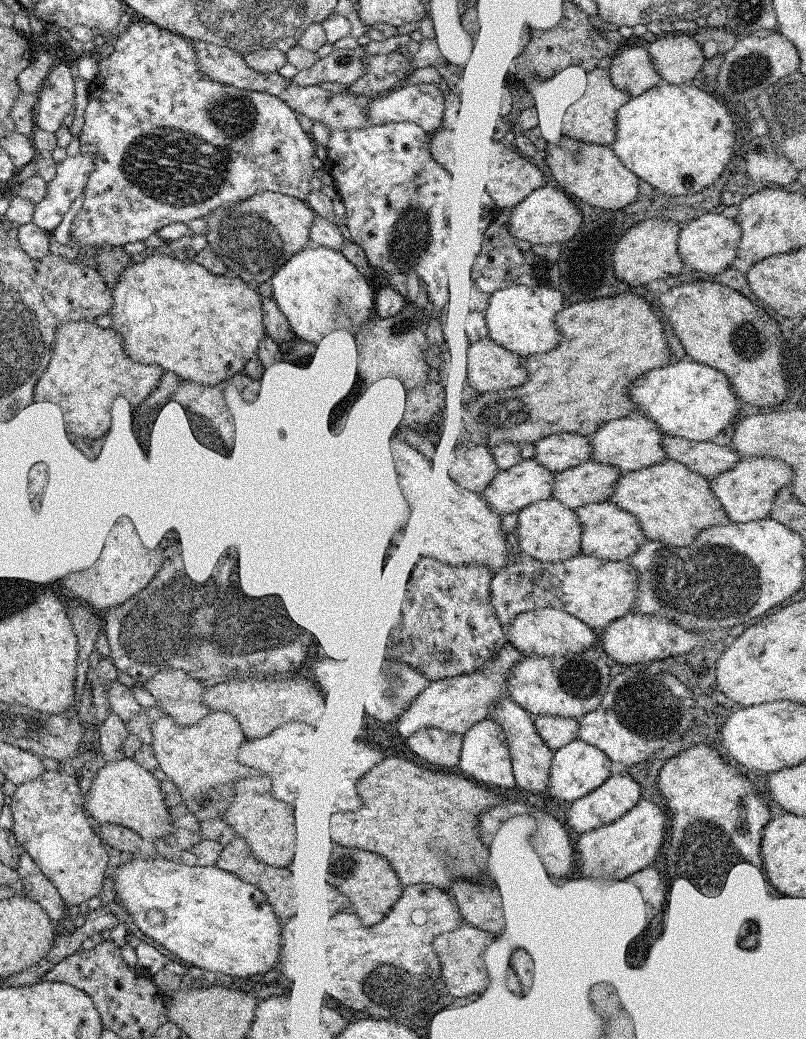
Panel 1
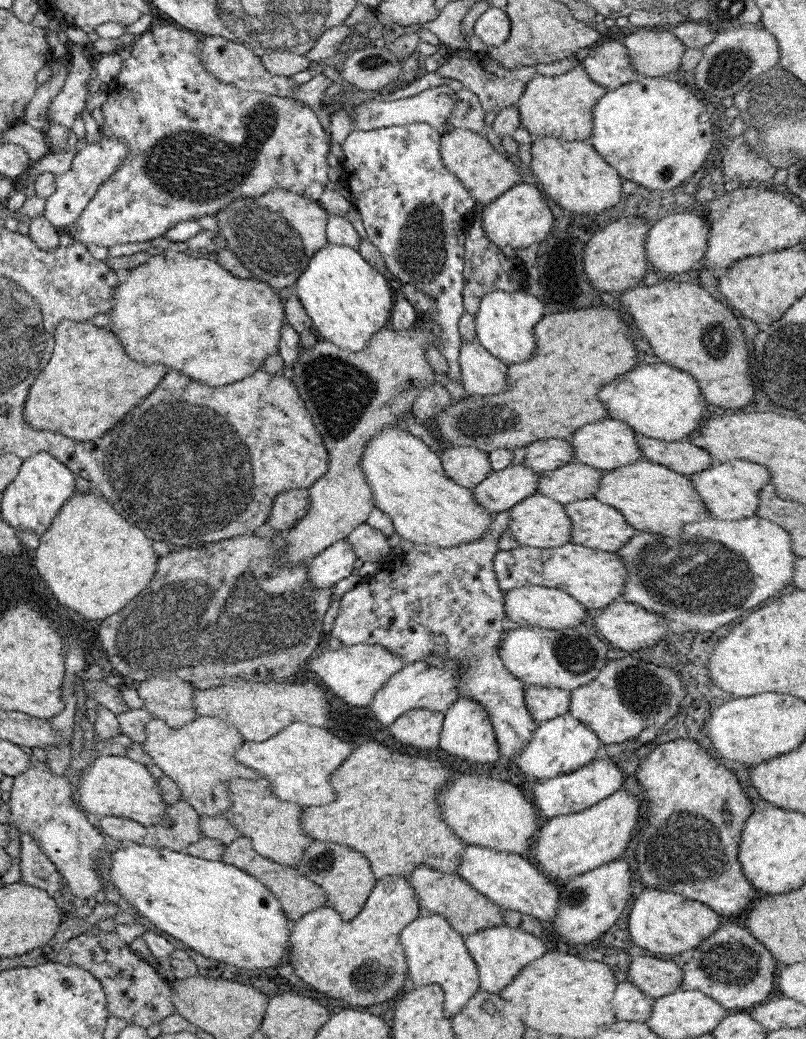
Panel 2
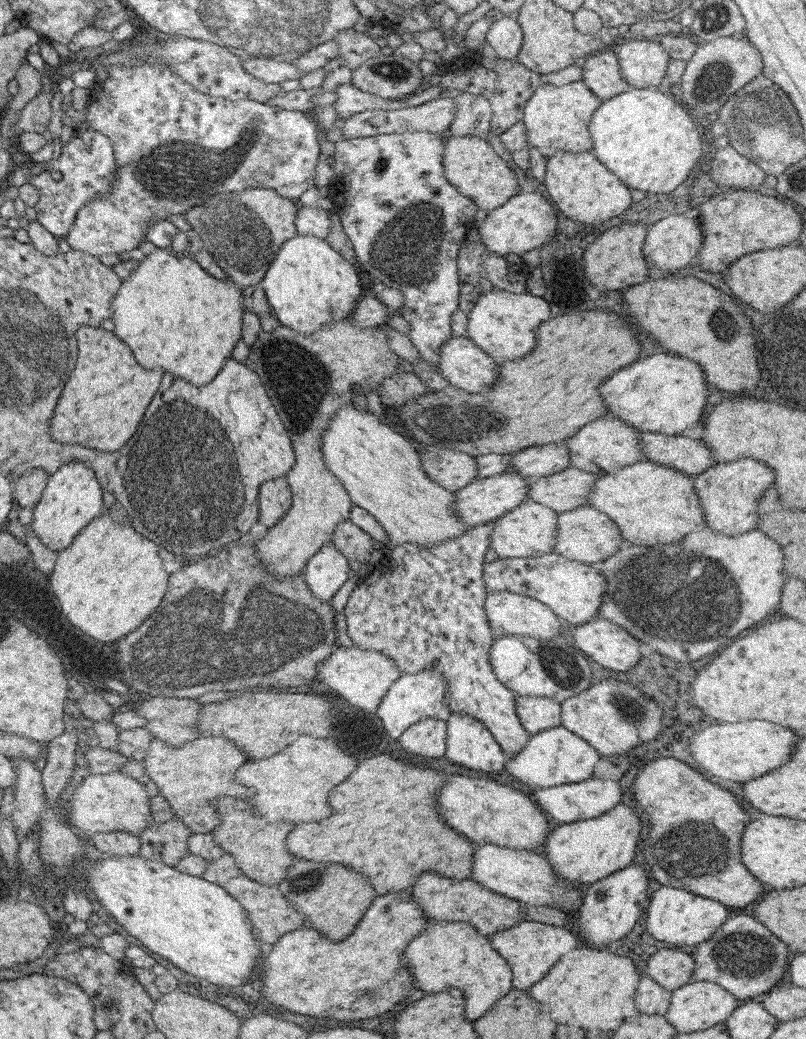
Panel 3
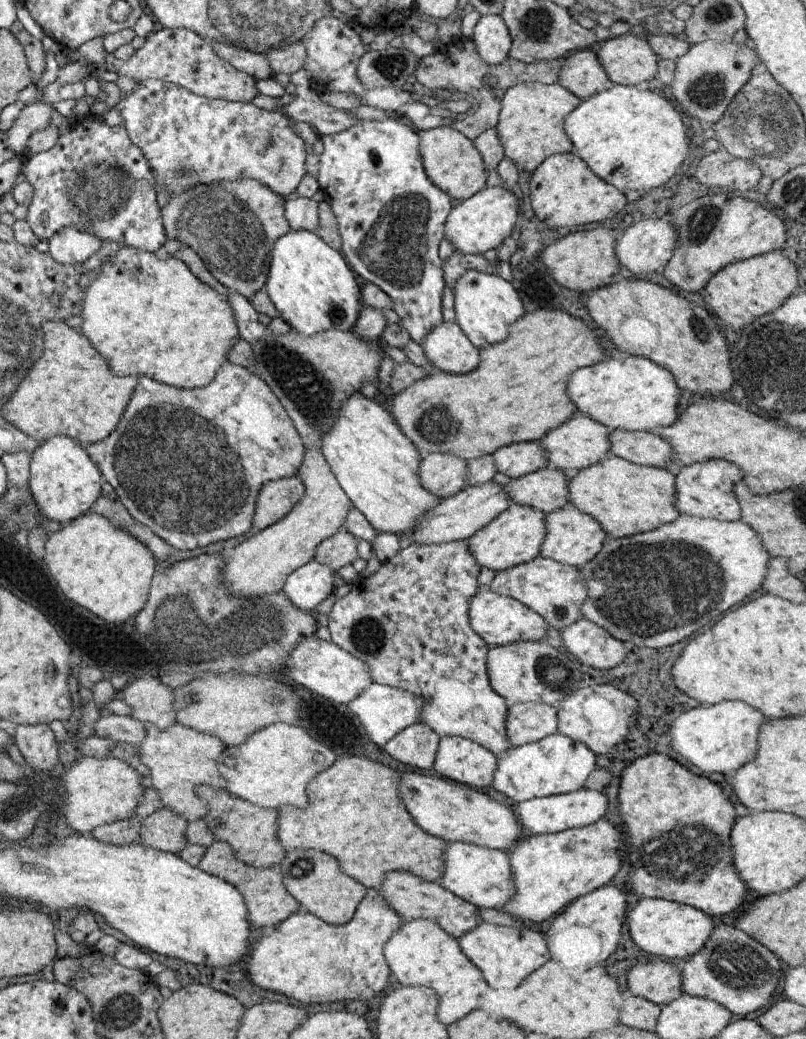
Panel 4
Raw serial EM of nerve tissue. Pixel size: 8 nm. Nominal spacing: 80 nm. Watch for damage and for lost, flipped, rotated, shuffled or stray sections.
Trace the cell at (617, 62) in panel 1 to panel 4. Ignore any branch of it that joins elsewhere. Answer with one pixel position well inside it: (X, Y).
(583, 73)

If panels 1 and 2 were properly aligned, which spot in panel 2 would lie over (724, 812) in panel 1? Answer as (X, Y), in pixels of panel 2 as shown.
(711, 804)

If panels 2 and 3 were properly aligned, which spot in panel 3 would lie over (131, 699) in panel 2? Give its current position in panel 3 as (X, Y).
(138, 717)

